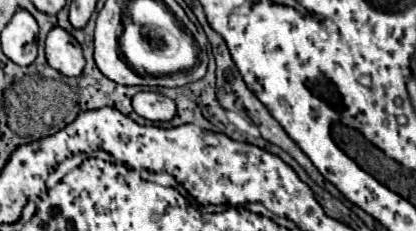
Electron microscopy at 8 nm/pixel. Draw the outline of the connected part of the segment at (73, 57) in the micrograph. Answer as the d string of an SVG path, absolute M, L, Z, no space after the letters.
M53 28L45 40L47 64L61 72L63 76L81 76L85 68L85 58L77 40L63 28Z

